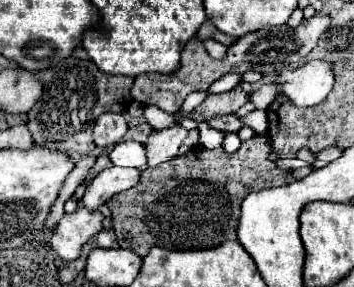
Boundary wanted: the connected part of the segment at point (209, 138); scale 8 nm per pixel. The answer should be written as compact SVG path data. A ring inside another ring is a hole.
M205 124L199 126L199 132L201 132L199 144L201 144L203 148L221 148L221 144L223 144L223 140L225 140L225 134L223 134L223 132L213 130L213 128L205 126Z

